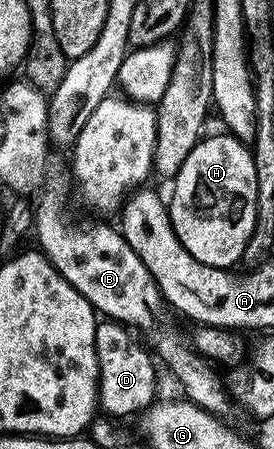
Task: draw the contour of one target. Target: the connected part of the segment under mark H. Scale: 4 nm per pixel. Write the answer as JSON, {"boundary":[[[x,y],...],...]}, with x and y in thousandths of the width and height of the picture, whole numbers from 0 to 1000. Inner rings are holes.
{"boundary":[[[755,301],[726,310],[686,352],[672,352],[672,370],[657,370],[628,401],[635,430],[613,437],[613,479],[642,530],[657,530],[657,548],[672,548],[672,557],[686,557],[715,584],[745,584],[777,597],[850,599],[854,586],[869,588],[883,577],[934,494],[934,370],[923,365],[923,336],[901,323],[854,301],[814,301]]]}

